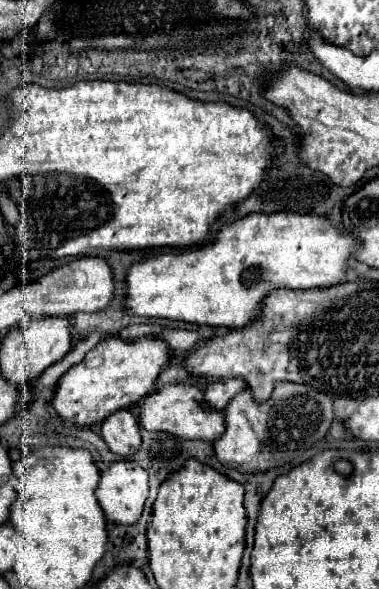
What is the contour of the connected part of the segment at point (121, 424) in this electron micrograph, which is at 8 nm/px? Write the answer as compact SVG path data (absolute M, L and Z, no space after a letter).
M118 410L116 414L110 414L102 422L100 434L108 448L120 456L130 456L138 452L142 444L136 416L130 410Z

